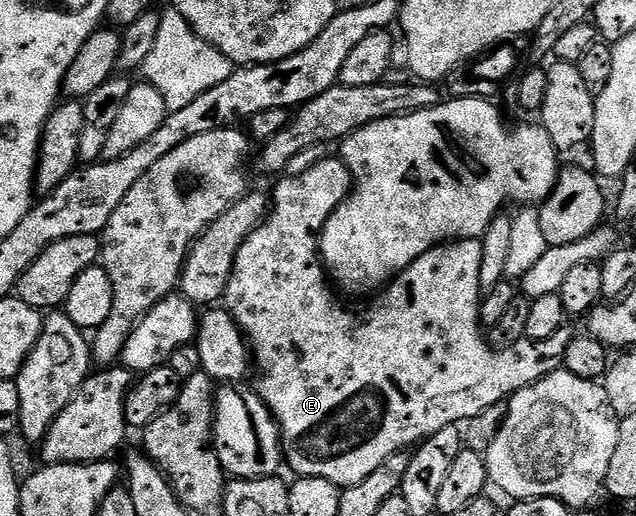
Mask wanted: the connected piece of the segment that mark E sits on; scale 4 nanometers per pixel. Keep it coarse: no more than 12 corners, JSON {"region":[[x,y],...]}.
{"region":[[337,156],[291,172],[224,307],[298,477],[349,487],[563,368],[491,349],[482,243],[363,309],[322,228]]}

